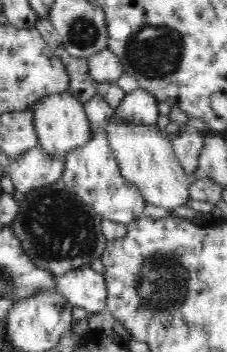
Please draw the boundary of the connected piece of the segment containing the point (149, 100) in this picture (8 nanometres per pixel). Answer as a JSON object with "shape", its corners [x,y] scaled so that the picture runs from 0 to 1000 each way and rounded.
{"shape":[[[621,250],[551,267],[493,327],[515,344],[608,355],[683,355],[700,335],[696,281]]]}

